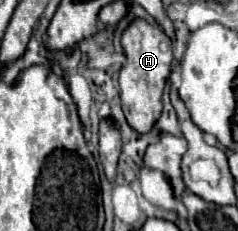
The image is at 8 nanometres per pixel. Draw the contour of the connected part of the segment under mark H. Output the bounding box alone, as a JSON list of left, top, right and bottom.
[118,18,172,134]

